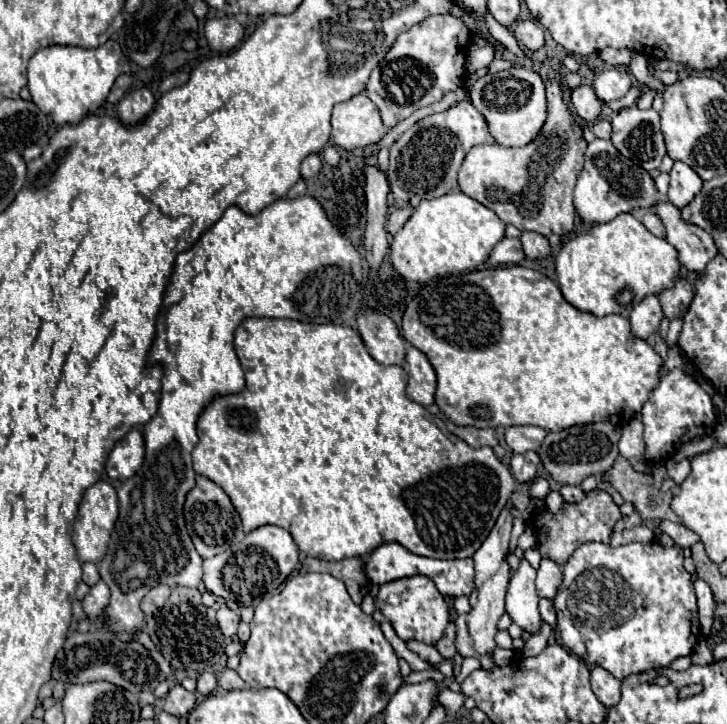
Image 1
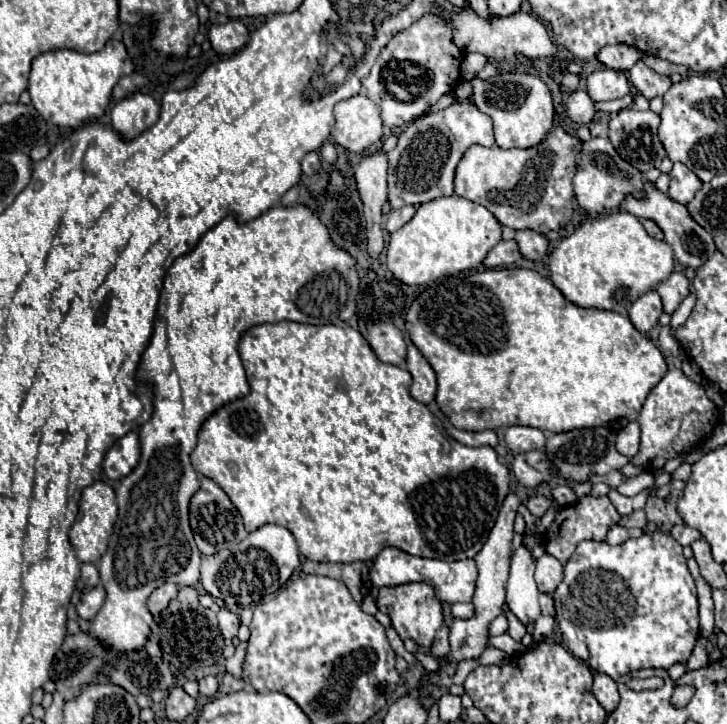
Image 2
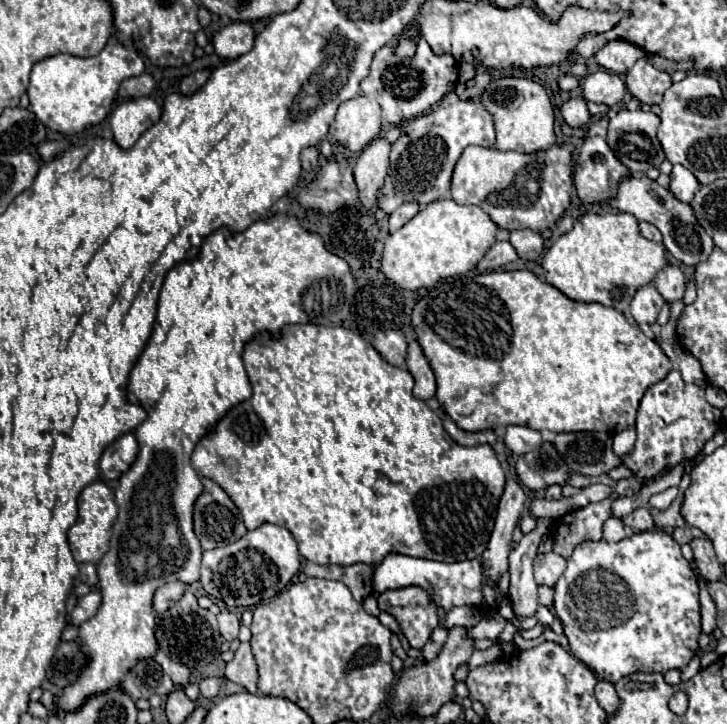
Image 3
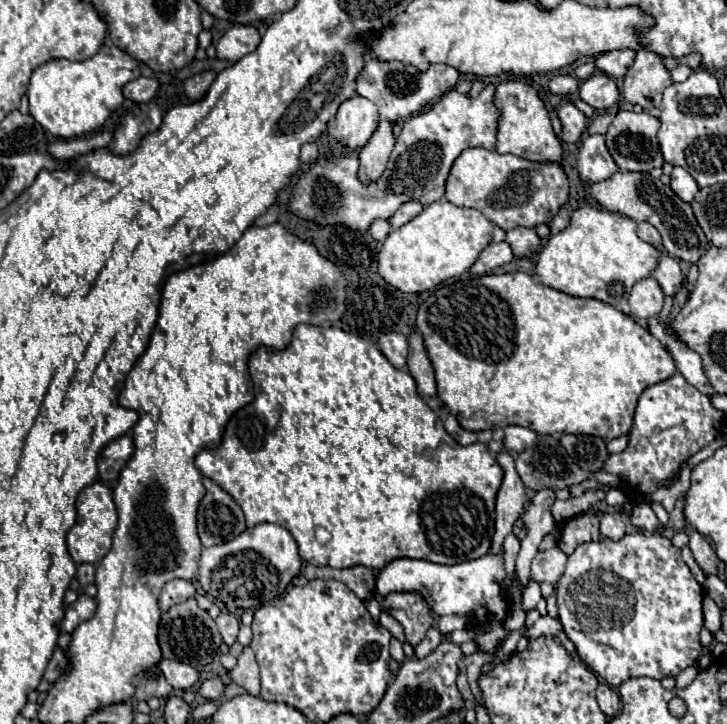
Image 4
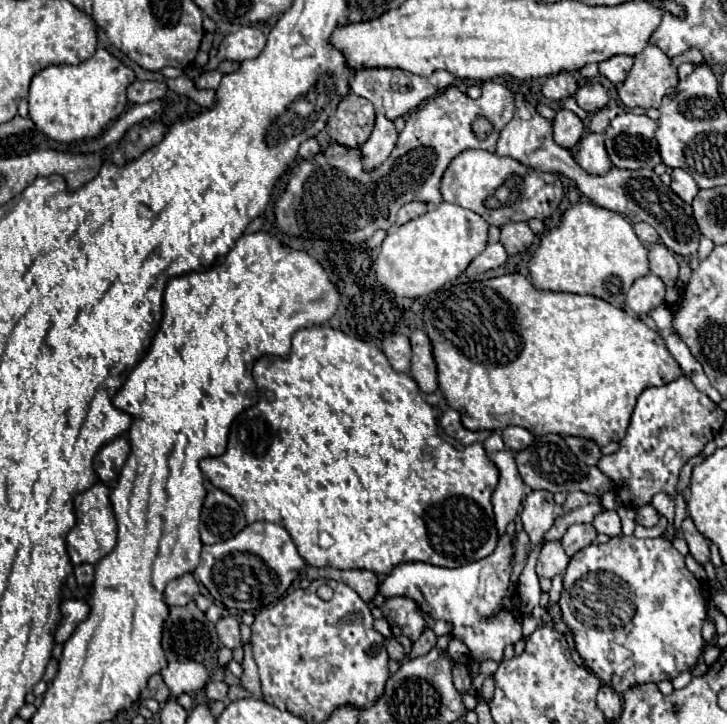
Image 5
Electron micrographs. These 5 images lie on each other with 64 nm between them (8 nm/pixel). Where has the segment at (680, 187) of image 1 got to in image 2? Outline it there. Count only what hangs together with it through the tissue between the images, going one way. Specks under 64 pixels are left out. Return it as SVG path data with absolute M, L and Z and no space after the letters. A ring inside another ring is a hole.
M680 162L674 164L670 172L670 188L668 188L668 194L672 196L672 200L680 204L688 204L694 198L694 194L700 190L700 186L702 182L692 170L688 170Z

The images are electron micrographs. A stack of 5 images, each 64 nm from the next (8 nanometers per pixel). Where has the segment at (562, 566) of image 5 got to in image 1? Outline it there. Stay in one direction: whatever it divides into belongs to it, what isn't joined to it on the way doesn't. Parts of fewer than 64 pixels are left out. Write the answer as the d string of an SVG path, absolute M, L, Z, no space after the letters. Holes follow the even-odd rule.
M542 558L540 562L540 568L538 568L538 576L536 576L536 590L538 590L538 596L544 596L544 598L554 598L558 586L562 582L562 570L560 566L550 560L550 558Z

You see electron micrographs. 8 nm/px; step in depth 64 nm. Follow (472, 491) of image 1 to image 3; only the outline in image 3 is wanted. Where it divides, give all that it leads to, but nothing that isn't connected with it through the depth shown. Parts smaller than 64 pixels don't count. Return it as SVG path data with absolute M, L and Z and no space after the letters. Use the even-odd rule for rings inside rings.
M290 324L282 332L284 336L280 340L270 340L264 334L258 334L254 340L250 340L244 348L244 366L248 372L248 378L252 382L252 398L234 406L210 432L204 436L194 454L192 454L192 466L200 476L206 476L220 484L228 496L232 496L232 502L240 508L244 524L248 530L258 528L264 522L278 524L288 528L300 548L300 554L314 562L314 564L336 564L336 566L350 566L356 562L378 566L384 556L392 554L406 554L416 558L428 558L438 562L460 562L478 558L486 544L488 536L494 528L496 518L496 504L500 500L500 492L504 490L506 474L500 466L494 450L488 444L480 446L460 446L450 440L446 430L442 428L442 420L418 398L414 398L414 378L408 370L396 368L388 364L380 352L364 340L360 334L354 334L342 326L316 326L316 324Z

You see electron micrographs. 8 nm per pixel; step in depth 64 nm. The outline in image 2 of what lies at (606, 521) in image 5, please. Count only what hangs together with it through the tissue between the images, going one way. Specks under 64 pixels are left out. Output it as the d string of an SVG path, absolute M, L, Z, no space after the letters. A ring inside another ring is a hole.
M614 524L614 526L610 526L610 530L608 530L606 542L608 542L608 544L612 544L612 546L616 546L616 544L622 544L622 542L626 542L628 538L630 538L628 530L626 530L624 526L620 526L620 524Z

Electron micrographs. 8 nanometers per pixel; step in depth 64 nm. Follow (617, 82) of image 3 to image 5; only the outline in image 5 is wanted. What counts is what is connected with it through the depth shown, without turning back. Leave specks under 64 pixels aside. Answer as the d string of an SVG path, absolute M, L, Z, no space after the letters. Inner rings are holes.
M588 82L586 86L582 86L576 92L574 98L576 98L576 104L580 108L584 108L588 114L594 114L594 112L602 110L608 104L608 100L610 100L608 94L606 94L606 90L598 82Z

